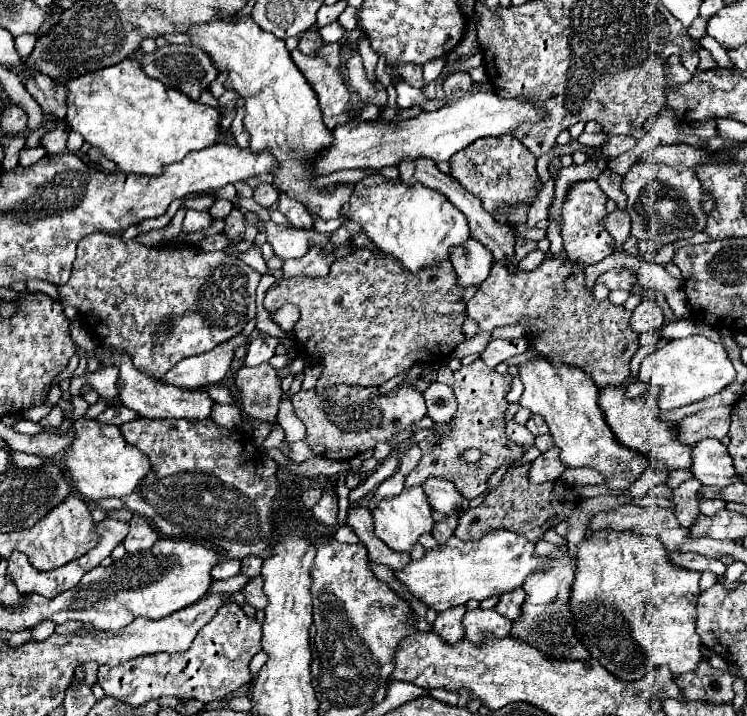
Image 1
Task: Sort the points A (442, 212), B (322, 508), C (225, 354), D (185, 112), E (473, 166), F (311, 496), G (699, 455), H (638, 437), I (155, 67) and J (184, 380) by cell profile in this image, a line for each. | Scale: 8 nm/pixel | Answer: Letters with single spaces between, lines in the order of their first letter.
A
B
C J
D
E
F
G
H
I

